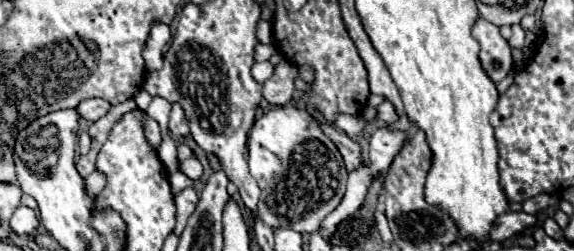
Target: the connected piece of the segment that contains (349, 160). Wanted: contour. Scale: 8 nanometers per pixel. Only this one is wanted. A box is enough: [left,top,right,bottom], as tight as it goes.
[319,123,361,171]

